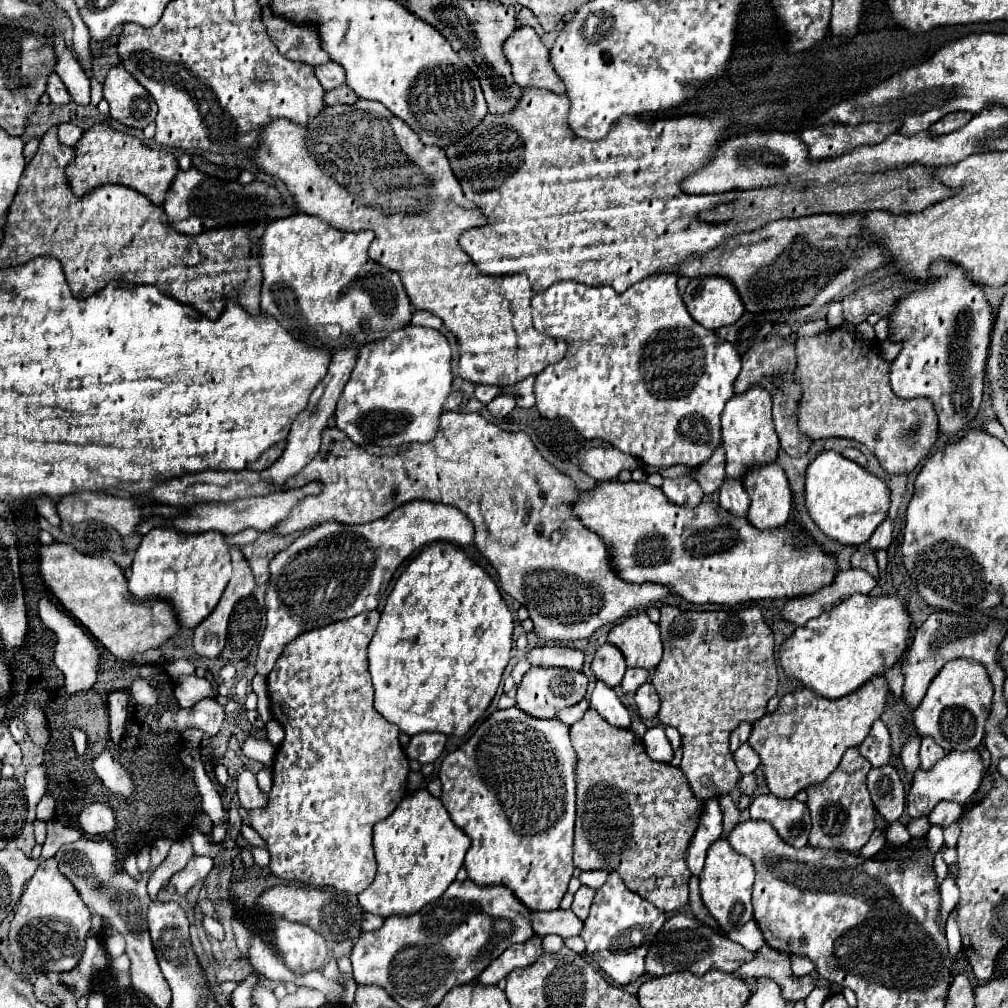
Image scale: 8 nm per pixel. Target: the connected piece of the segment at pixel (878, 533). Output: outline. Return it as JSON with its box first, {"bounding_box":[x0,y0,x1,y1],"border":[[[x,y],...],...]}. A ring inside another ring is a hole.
{"bounding_box":[869,518,893,548],"border":[[[885,518],[873,532],[873,536],[869,540],[869,548],[887,548],[891,544],[891,532],[893,532],[891,518]]]}

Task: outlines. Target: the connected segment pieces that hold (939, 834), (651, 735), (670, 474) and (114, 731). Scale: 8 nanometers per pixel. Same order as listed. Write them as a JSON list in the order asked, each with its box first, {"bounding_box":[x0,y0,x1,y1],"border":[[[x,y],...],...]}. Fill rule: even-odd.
[{"bounding_box":[929,824,943,854],"border":[[[935,824],[929,828],[929,850],[931,850],[931,854],[935,854],[941,848],[941,844],[943,844],[943,828]]]},{"bounding_box":[643,726,673,762],"border":[[[655,726],[655,728],[649,728],[647,734],[643,736],[643,744],[645,744],[645,750],[647,754],[657,760],[657,762],[669,762],[673,758],[673,748],[671,748],[671,742],[667,740],[665,732],[661,726]]]},{"bounding_box":[644,444,725,494],"border":[[[719,444],[711,458],[707,462],[703,462],[701,466],[697,468],[687,468],[687,466],[673,466],[673,468],[661,469],[652,466],[645,466],[644,471],[647,474],[659,473],[663,474],[663,478],[675,478],[675,476],[681,476],[681,474],[687,474],[691,478],[695,478],[701,486],[701,490],[705,494],[711,494],[719,488],[719,484],[723,482],[725,478],[725,448],[723,444]]]},{"bounding_box":[109,690,129,750],"border":[[[119,690],[109,694],[109,722],[111,722],[111,738],[115,742],[113,750],[119,748],[119,740],[125,736],[125,724],[129,718],[127,706],[129,706],[129,694]]]}]

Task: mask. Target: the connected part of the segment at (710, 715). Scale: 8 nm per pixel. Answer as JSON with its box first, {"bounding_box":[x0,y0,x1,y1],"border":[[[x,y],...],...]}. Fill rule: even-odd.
{"bounding_box":[651,606,777,800],"border":[[[661,606],[661,638],[663,658],[651,676],[661,708],[657,718],[665,726],[675,726],[683,738],[681,768],[695,788],[701,800],[719,798],[729,794],[739,782],[739,770],[729,754],[729,734],[741,722],[757,722],[767,714],[767,702],[777,692],[777,664],[775,664],[775,640],[771,628],[765,624],[759,608],[747,608],[739,612],[683,612],[675,606]]]}

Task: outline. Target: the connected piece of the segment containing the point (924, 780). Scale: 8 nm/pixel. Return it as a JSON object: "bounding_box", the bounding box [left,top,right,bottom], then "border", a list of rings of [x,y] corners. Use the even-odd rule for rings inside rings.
{"bounding_box":[907,748,985,818],"border":[[[973,748],[973,750],[965,750],[965,752],[953,750],[943,760],[939,760],[939,764],[935,764],[935,768],[931,772],[923,772],[919,768],[913,778],[909,796],[907,796],[909,816],[911,818],[927,816],[939,800],[953,800],[953,802],[963,804],[979,788],[983,770],[985,768],[983,768],[983,758],[981,758],[981,748]]]}

